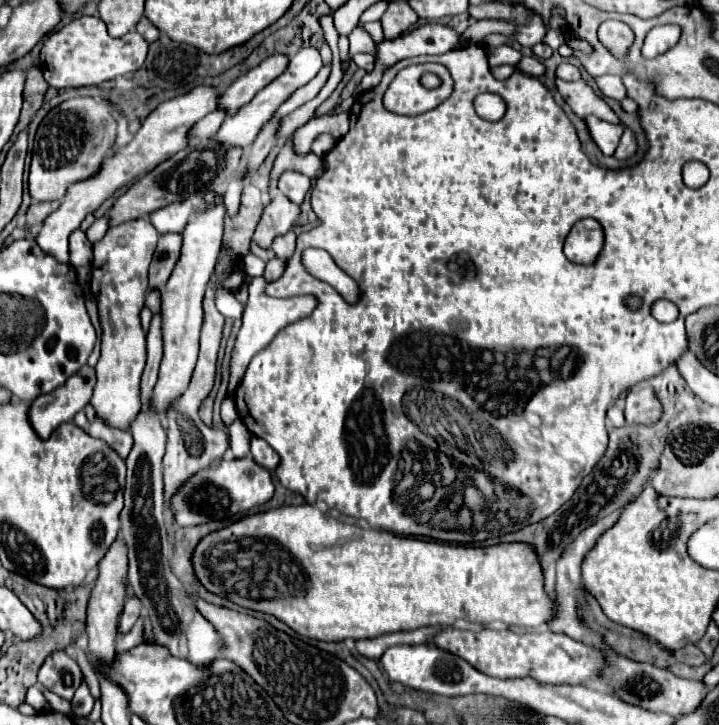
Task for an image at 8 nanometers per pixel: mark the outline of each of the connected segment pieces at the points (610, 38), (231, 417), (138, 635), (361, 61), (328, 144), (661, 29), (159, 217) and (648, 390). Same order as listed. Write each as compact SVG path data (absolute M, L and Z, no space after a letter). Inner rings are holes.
M607 20L599 28L599 40L613 52L613 54L625 54L627 46L633 42L633 32L617 20Z
M226 396L222 403L220 407L220 416L225 426L228 427L239 415L232 397Z
M140 616L131 631L125 635L119 635L116 640L116 651L126 652L143 643L144 617Z
M357 53L353 56L353 60L358 67L366 70L367 72L371 72L374 69L375 57L372 54Z
M319 134L313 142L313 154L323 158L323 154L333 148L333 144L335 144L335 138L331 134Z
M657 26L655 30L651 30L647 34L645 44L641 48L641 56L655 58L655 56L663 54L667 48L677 44L679 36L681 36L681 28L679 26Z
M183 200L183 202L173 202L157 212L151 212L149 214L149 222L157 228L157 232L163 236L163 234L179 234L183 232L189 216L193 212L193 206L189 200Z
M641 382L633 390L629 390L627 406L625 406L627 424L651 426L661 418L661 414L663 414L663 406L651 384Z

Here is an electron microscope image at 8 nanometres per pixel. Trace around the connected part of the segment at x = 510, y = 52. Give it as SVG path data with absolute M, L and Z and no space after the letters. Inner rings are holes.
M509 44L499 46L499 48L489 52L489 66L497 66L497 64L511 64L511 66L515 66L515 64L519 64L519 60L521 60L521 52L515 50Z

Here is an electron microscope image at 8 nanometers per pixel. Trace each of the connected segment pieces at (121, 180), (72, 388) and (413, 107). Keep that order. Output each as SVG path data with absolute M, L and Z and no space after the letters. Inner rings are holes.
M195 86L181 96L161 102L147 116L147 120L143 122L135 138L121 152L115 152L113 156L105 160L97 176L69 188L67 196L63 198L63 204L45 218L43 228L35 238L39 248L47 252L49 256L53 256L57 262L69 262L69 236L75 228L79 228L81 220L93 210L97 210L99 204L103 204L109 196L113 196L117 188L129 186L133 180L137 180L137 176L141 176L141 172L149 172L153 170L153 166L159 166L161 162L171 158L175 152L185 150L189 146L191 128L195 126L197 120L201 120L205 114L213 112L219 106L219 96L221 96L221 90L215 86Z
M85 366L81 368L81 372L73 374L61 388L55 388L53 392L49 394L41 394L37 396L31 406L29 406L29 424L33 426L35 434L41 438L41 440L47 440L51 436L51 432L63 424L63 422L71 422L73 416L83 410L87 404L89 404L89 396L93 394L93 384L95 384L95 370Z
M438 63L413 64L403 68L395 80L389 84L383 104L391 108L391 112L397 114L421 114L431 110L433 106L439 106L443 100L447 100L453 92L453 78L449 70ZM421 72L431 72L441 76L443 84L441 88L427 90L421 88L419 78Z

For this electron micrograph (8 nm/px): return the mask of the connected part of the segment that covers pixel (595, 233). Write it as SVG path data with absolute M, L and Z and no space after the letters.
M593 218L579 220L565 240L565 256L575 264L593 264L603 248L605 236Z

